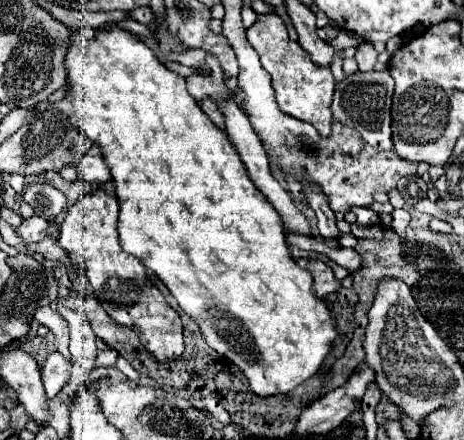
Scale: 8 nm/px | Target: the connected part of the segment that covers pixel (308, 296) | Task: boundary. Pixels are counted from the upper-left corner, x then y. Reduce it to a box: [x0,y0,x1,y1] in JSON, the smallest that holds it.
[67,27,337,397]

